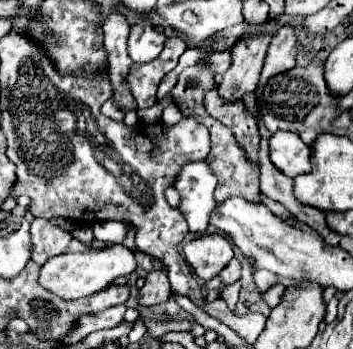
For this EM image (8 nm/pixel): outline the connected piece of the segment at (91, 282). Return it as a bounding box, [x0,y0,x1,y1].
[38,244,136,300]

